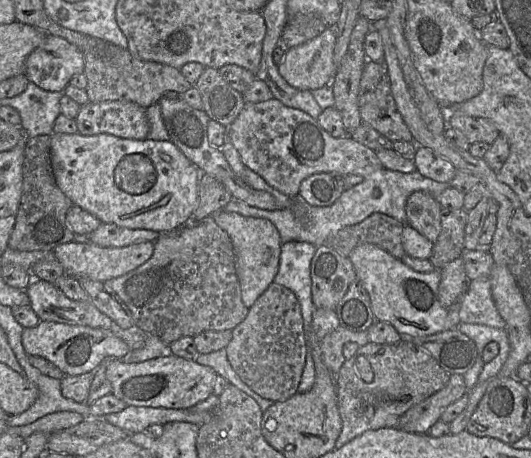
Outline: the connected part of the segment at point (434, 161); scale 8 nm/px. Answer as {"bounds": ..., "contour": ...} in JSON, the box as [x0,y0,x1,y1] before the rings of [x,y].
{"bounds":[414,146,457,184],"contour":[[[425,146],[417,147],[414,163],[416,170],[422,175],[448,184],[457,171],[449,160]]]}

